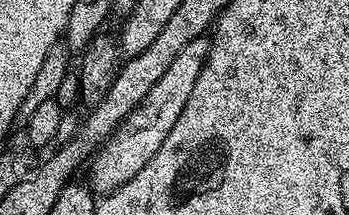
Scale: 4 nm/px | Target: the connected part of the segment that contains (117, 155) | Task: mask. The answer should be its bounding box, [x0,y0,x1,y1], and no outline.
[88,36,210,196]

